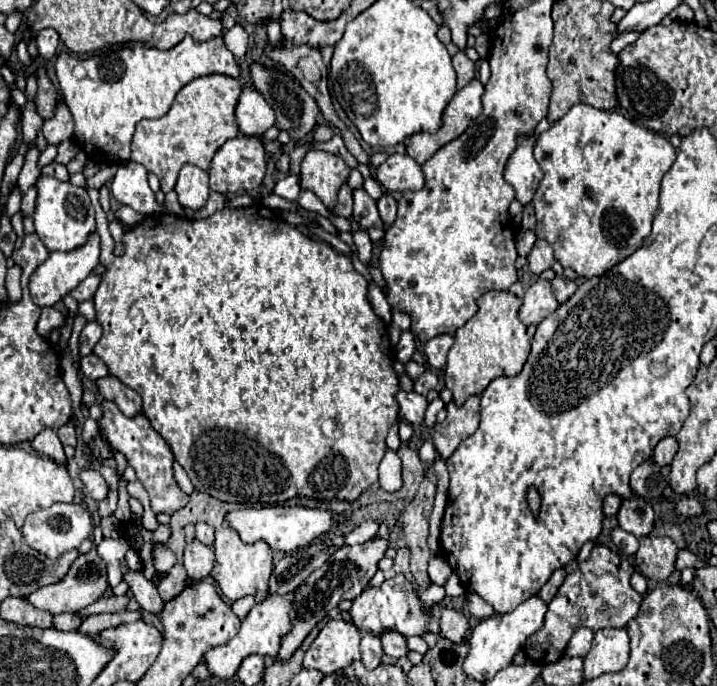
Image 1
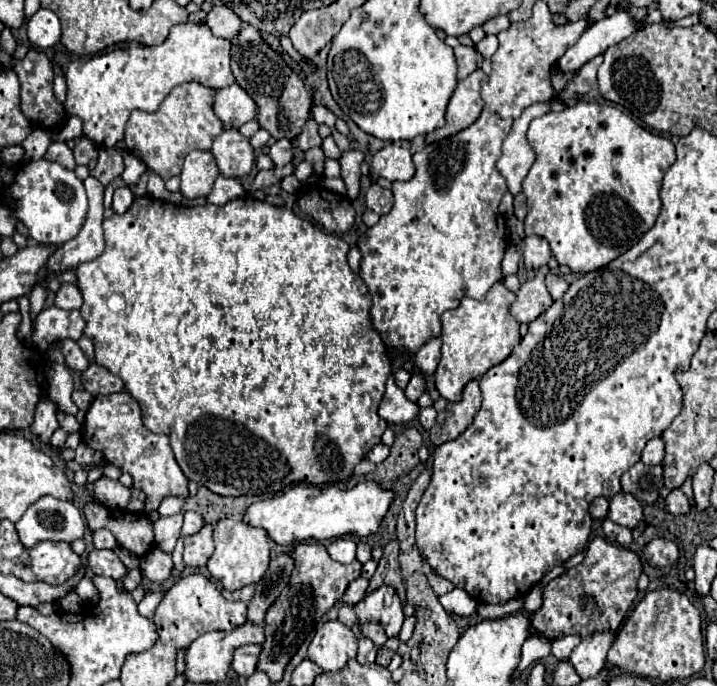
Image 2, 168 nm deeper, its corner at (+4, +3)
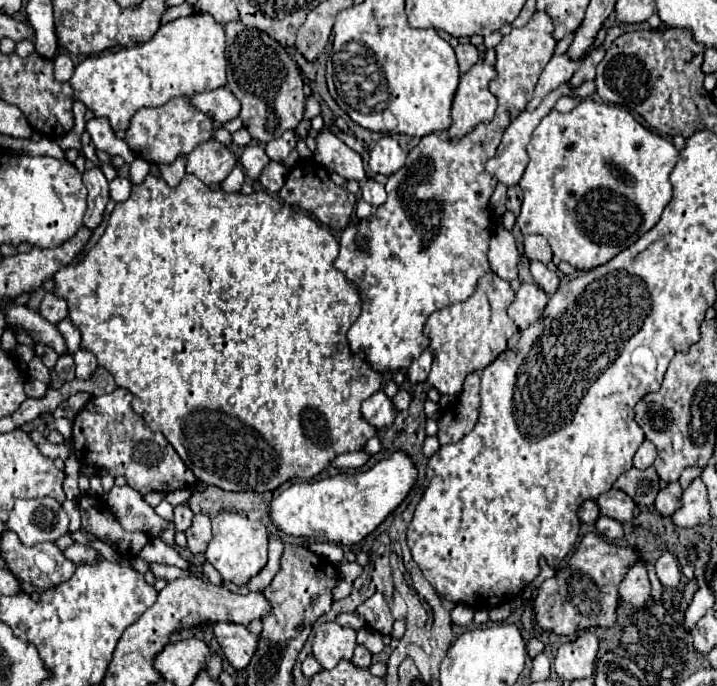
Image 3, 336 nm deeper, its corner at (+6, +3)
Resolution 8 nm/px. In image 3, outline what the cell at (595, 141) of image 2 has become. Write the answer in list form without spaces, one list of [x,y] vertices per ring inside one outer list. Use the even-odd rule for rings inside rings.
[[[585,98],[581,100],[571,112],[567,114],[561,114],[557,110],[551,110],[541,122],[539,126],[535,128],[529,144],[527,144],[527,154],[529,154],[529,164],[527,164],[527,170],[519,182],[525,198],[523,198],[523,206],[521,206],[521,214],[517,216],[517,226],[521,228],[521,232],[527,236],[527,234],[541,234],[549,240],[551,244],[551,250],[553,254],[563,260],[563,262],[569,262],[571,266],[575,266],[577,270],[593,270],[605,262],[609,262],[611,258],[615,258],[619,252],[623,252],[625,248],[629,248],[631,244],[635,244],[645,232],[649,232],[661,218],[661,212],[663,208],[669,204],[671,200],[671,184],[669,184],[669,174],[671,170],[675,168],[675,162],[677,162],[677,148],[673,146],[673,142],[649,132],[647,128],[643,128],[631,113],[623,106],[613,105],[603,101],[595,101],[593,98]]]

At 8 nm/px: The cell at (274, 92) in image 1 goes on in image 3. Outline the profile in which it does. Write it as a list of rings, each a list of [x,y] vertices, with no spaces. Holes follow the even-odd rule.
[[[241,22],[225,26],[227,34],[227,86],[241,100],[241,114],[245,128],[259,142],[279,138],[287,130],[295,130],[305,112],[303,76],[297,62],[285,48],[271,40],[257,28],[245,28]]]

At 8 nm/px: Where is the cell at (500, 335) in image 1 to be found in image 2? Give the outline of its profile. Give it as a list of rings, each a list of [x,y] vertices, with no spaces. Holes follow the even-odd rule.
[[[497,282],[489,288],[485,300],[463,298],[453,310],[441,316],[441,360],[435,370],[435,386],[439,394],[451,402],[461,400],[461,392],[469,380],[481,378],[491,366],[503,362],[519,344],[519,322],[511,316],[509,306],[515,294]]]

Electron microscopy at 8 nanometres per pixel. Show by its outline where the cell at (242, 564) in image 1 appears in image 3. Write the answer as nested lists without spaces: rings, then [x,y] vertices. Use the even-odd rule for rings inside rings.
[[[221,512],[213,518],[213,540],[205,552],[209,564],[223,576],[223,580],[237,586],[247,584],[267,564],[267,530],[261,522],[253,522],[237,512]]]

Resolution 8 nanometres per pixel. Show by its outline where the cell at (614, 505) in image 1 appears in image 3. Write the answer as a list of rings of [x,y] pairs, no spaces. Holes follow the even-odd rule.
[[[585,500],[585,502],[581,504],[577,516],[579,516],[581,522],[585,522],[585,524],[595,522],[595,520],[599,518],[599,506],[597,506],[597,502],[595,502],[595,500]]]

